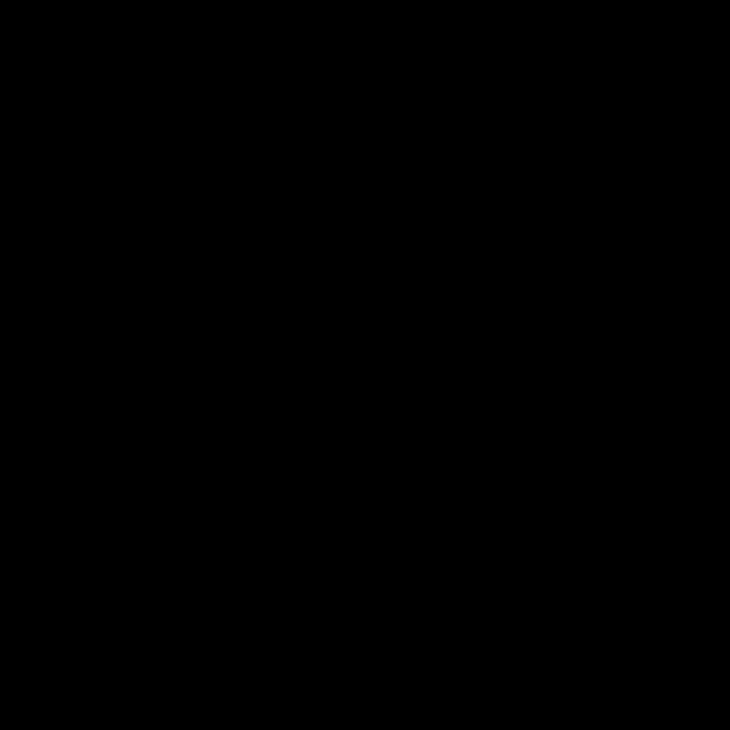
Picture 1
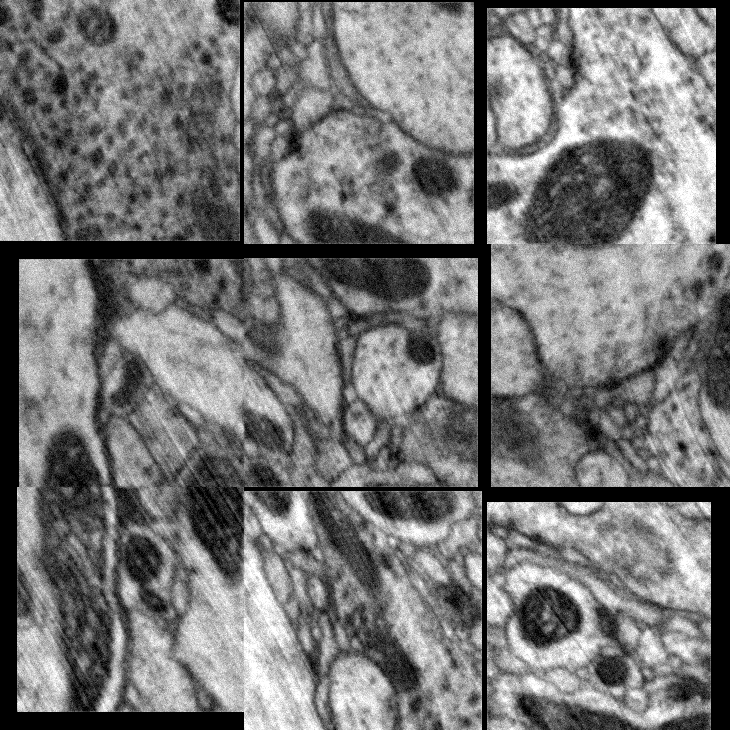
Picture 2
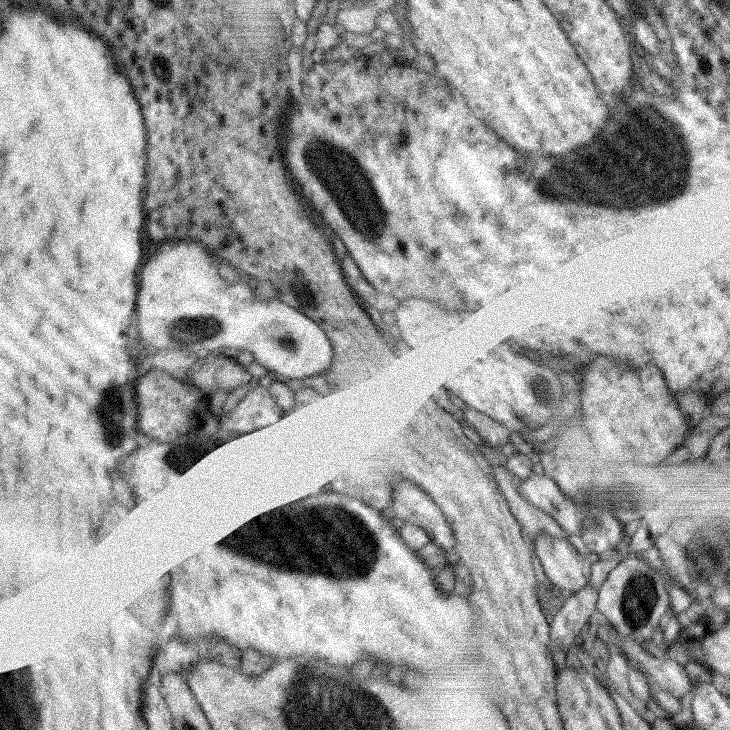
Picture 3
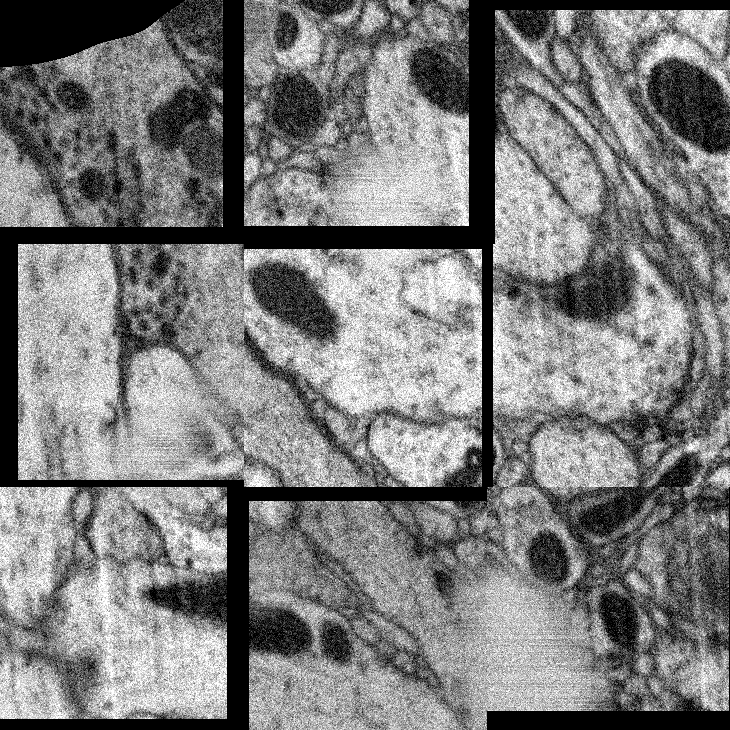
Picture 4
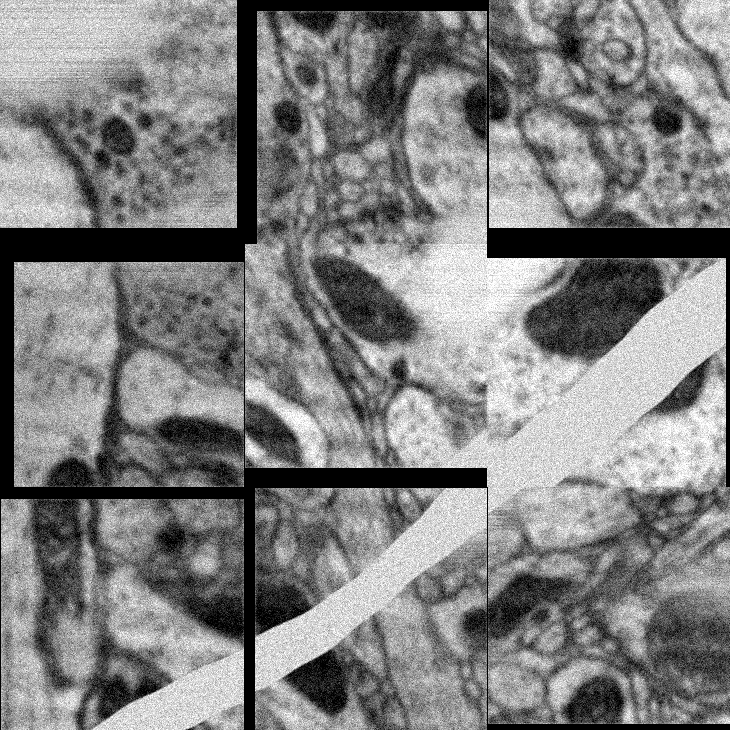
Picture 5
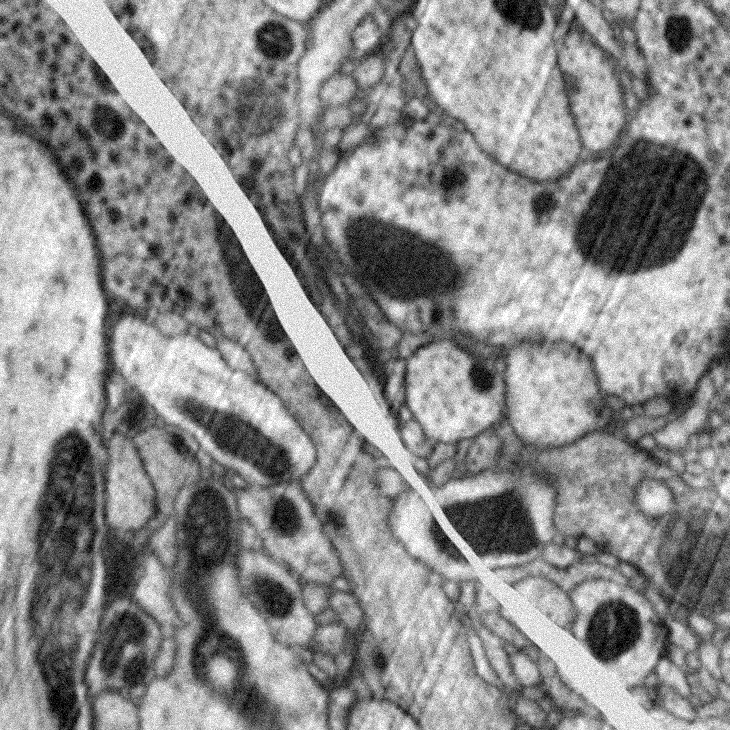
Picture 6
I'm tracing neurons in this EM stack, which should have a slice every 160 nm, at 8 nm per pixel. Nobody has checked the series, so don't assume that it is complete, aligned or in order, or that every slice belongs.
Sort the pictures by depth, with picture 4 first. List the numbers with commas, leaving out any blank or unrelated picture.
4, 3, 5, 6, 2

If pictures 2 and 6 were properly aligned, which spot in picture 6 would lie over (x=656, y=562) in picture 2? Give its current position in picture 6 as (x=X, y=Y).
(x=716, y=570)

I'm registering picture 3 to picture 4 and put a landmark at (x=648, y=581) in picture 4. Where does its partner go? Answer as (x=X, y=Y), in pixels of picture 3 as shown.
(x=674, y=557)

